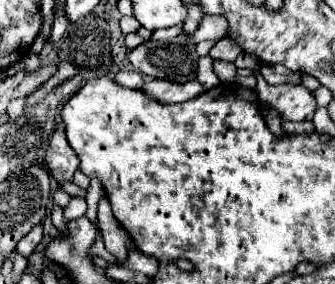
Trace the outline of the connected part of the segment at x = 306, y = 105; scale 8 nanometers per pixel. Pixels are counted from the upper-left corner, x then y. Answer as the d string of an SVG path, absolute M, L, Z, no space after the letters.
M253 71L257 80L257 96L261 102L269 104L283 120L305 122L315 114L315 98L303 84L279 84L269 86L260 72Z

